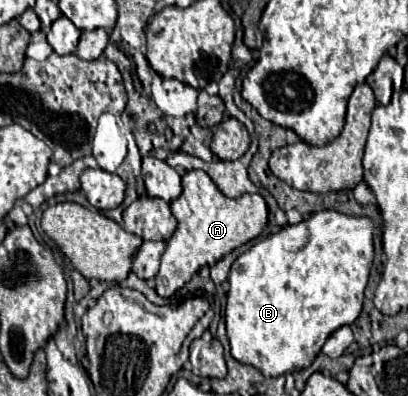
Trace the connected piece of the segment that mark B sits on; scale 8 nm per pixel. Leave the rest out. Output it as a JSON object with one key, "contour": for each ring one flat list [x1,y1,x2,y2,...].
{"contour":[[338,211,312,213,308,219,286,225,242,253,230,269,230,291,226,305,226,331,232,357,254,365,266,377,300,371,320,353,326,337,342,325,350,325,362,311,364,287,368,283,374,245,370,217,350,217]]}

